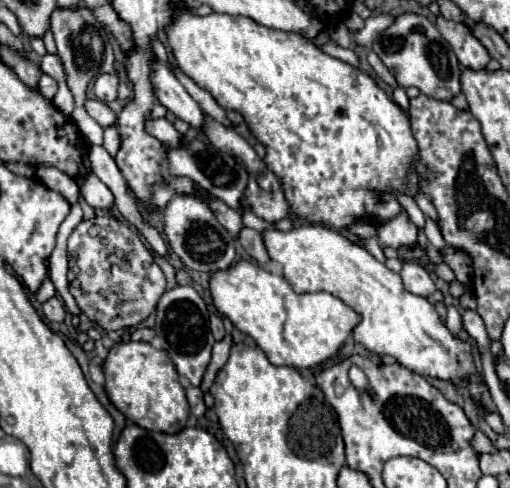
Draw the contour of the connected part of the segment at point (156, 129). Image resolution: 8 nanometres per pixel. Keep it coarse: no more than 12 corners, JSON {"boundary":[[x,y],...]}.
{"boundary":[[148,120],[146,132],[162,144],[180,144],[182,136],[166,120]]}

